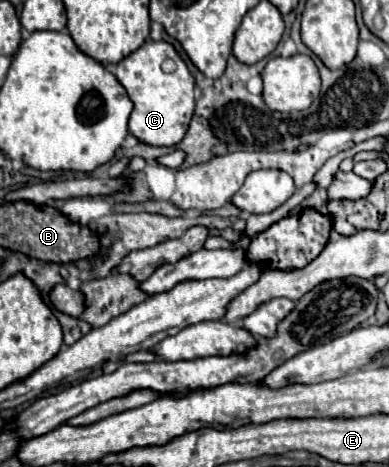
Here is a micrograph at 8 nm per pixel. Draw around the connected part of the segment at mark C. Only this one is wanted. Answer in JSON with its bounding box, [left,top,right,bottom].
[117,41,195,147]

